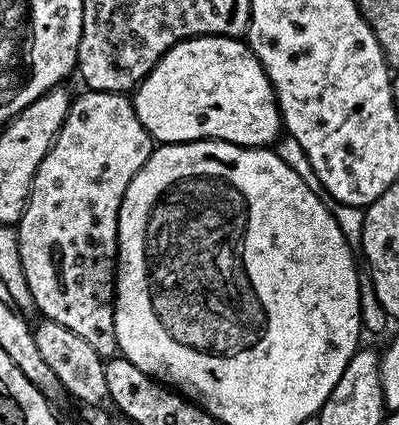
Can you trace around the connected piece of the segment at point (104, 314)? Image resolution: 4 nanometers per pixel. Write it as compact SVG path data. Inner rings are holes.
M90 89L82 93L84 95L76 94L72 98L69 113L31 182L27 208L17 224L19 252L36 308L40 312L43 310L46 318L85 337L85 341L89 341L99 355L111 357L117 351L115 281L119 254L119 210L129 189L129 181L133 181L141 165L149 161L153 140L137 117L134 102L126 94Z

